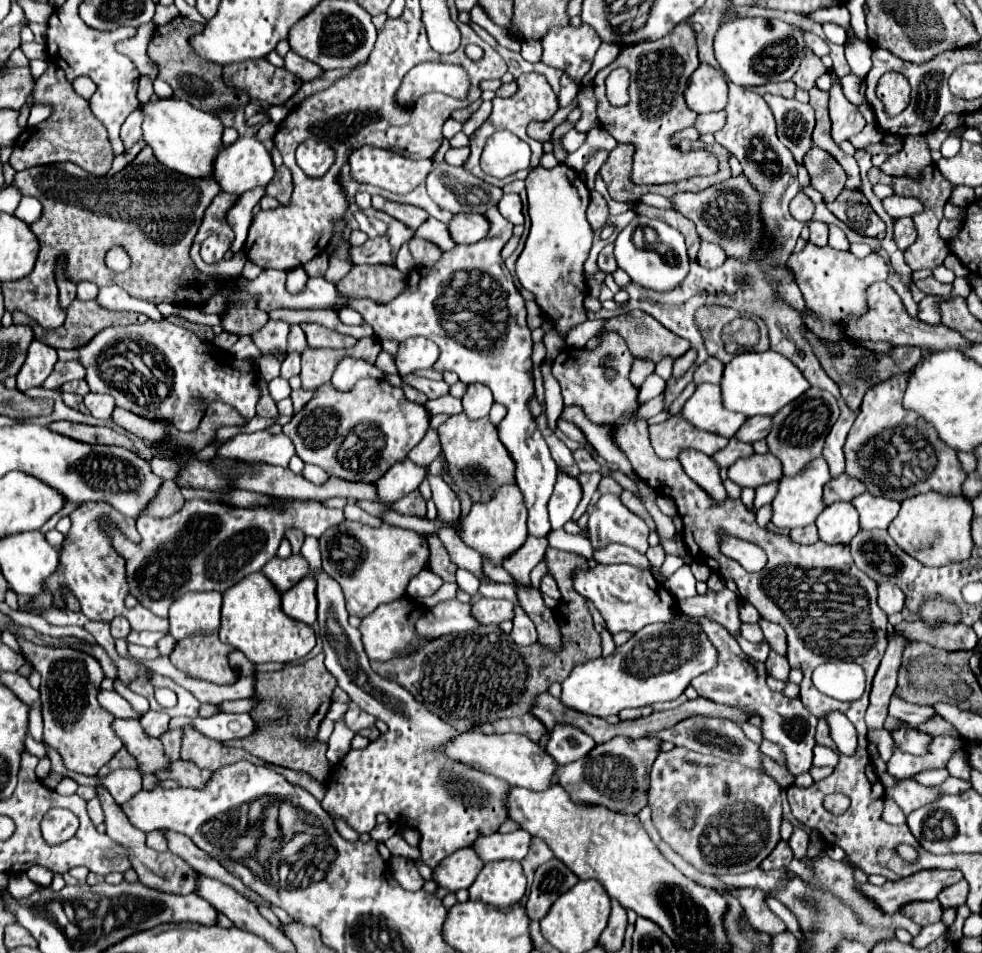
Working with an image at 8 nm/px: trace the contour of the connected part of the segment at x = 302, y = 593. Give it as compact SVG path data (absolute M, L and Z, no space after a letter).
M304 577L292 589L282 593L282 611L306 625L316 623L316 583L310 577Z

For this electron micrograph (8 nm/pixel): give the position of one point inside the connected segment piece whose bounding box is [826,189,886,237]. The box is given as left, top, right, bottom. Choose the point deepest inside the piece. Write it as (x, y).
(851, 207)

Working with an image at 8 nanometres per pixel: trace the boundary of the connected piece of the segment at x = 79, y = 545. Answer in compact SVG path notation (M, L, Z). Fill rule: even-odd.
M88 503L80 505L76 511L70 513L72 529L64 541L64 551L60 553L60 567L54 577L58 583L64 583L72 589L76 599L80 601L82 613L92 621L112 621L116 615L124 615L134 631L168 631L168 619L162 619L158 615L152 615L144 607L126 609L124 597L128 595L128 583L126 583L126 561L124 557L114 549L112 541L102 529L102 517L110 517L112 525L130 541L140 541L140 533L136 529L136 521L130 517L124 517L122 513L116 513L110 505L104 503Z

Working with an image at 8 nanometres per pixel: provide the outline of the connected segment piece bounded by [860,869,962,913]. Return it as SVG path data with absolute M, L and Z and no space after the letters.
M930 869L914 873L912 877L904 877L898 881L886 881L882 887L864 883L860 885L862 893L872 897L886 913L894 913L900 905L908 901L932 901L944 891L946 887L958 883L962 879L960 871L944 871L944 869Z

